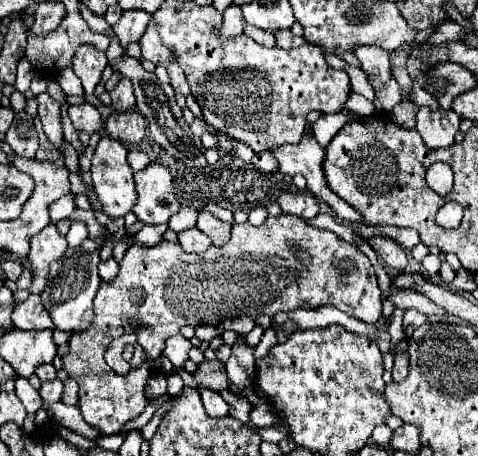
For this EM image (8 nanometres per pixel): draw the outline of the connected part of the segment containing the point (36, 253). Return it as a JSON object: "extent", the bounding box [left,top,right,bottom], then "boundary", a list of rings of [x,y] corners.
{"extent":[28,225,68,295],"boundary":[[[48,225],[44,227],[38,235],[32,237],[32,247],[28,253],[28,261],[34,267],[32,273],[32,285],[30,285],[30,293],[40,295],[46,287],[48,281],[48,271],[50,271],[50,263],[58,261],[68,249],[68,243],[64,237],[60,237],[56,225]]]}

